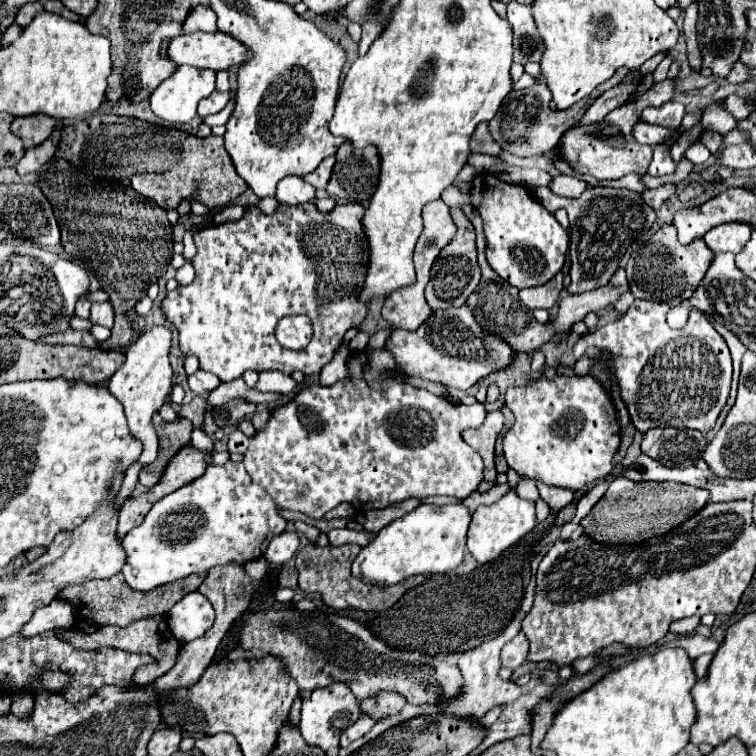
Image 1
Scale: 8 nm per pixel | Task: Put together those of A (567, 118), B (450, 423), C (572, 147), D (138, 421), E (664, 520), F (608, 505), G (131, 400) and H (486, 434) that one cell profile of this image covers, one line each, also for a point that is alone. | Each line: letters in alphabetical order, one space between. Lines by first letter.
A
B
C
D G
E F
H

